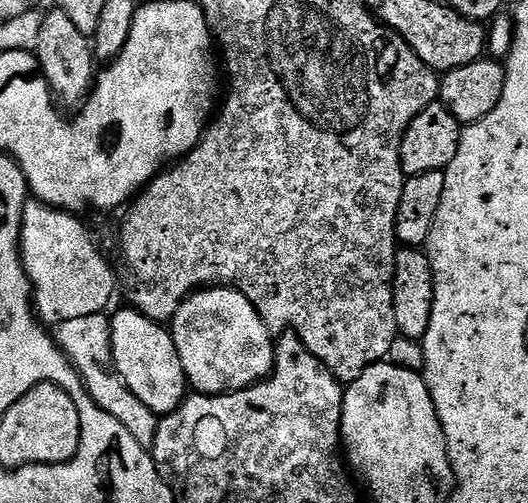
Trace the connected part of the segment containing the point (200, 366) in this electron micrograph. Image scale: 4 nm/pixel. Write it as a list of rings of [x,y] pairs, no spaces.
[[[215,286],[193,292],[179,306],[172,321],[172,335],[180,362],[184,366],[189,387],[203,396],[221,396],[223,392],[238,392],[266,379],[274,370],[275,337],[266,329],[256,306],[243,292],[235,288]]]

